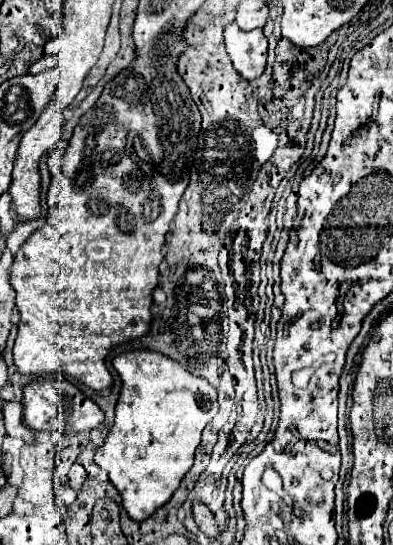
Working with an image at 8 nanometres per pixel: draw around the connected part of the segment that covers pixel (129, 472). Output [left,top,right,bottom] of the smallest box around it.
[94,351,218,523]

